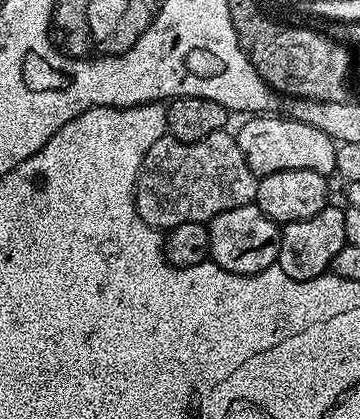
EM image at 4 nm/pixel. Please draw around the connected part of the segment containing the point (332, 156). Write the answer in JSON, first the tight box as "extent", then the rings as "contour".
{"extent":[234,113,338,177],"contour":[[[260,113],[255,117],[245,118],[248,120],[234,131],[246,164],[257,177],[290,169],[310,169],[325,177],[335,172],[338,146],[335,139],[322,133],[322,129],[314,129],[314,125],[306,125],[291,117],[275,119],[274,116],[272,113]]]}

